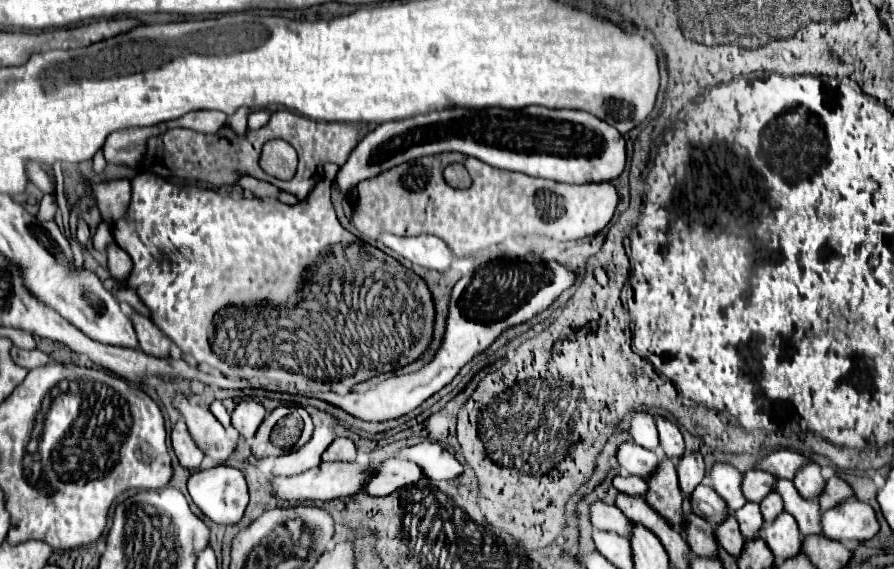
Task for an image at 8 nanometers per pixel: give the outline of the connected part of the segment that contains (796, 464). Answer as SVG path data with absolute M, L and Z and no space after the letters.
M777 450L777 452L771 452L765 458L761 458L761 462L757 464L757 468L765 470L765 472L771 472L777 478L789 478L789 480L793 480L795 474L797 474L797 468L801 468L801 464L807 464L807 462L809 462L809 458L805 458L799 452Z

